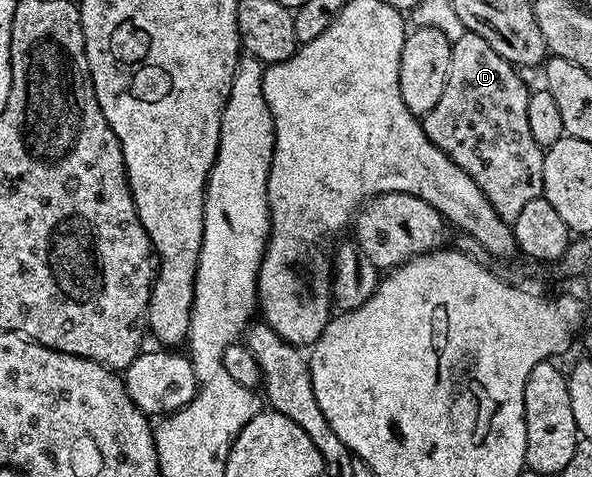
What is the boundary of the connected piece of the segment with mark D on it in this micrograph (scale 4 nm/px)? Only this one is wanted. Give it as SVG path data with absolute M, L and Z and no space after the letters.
M465 32L452 44L450 72L446 76L446 88L442 88L442 100L438 100L438 104L434 104L434 108L430 108L430 112L422 118L429 140L446 152L446 156L450 156L450 160L454 160L454 164L458 164L458 168L462 168L462 172L478 184L478 188L482 188L494 212L509 223L522 213L522 208L526 208L530 200L544 193L545 147L540 146L530 133L530 119L526 117L530 86L520 79L520 74L521 71L498 56L498 52L494 52L482 36Z

